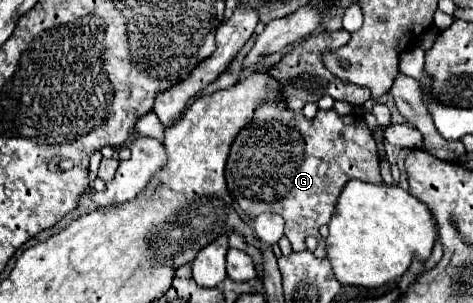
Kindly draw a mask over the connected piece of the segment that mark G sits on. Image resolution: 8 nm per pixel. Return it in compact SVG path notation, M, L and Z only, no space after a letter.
M275 104L257 106L253 120L235 136L225 178L227 188L251 218L261 212L283 216L285 236L295 252L307 250L307 236L317 238L319 244L313 250L317 258L327 254L319 228L329 224L343 186L353 178L383 184L377 144L363 118L351 114L339 116L335 110L319 110L313 120L307 120L303 112Z

